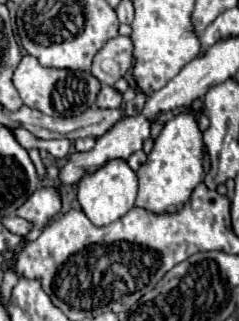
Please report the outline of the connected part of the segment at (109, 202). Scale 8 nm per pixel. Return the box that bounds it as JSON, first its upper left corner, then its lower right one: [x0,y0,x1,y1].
[78,159,138,227]

